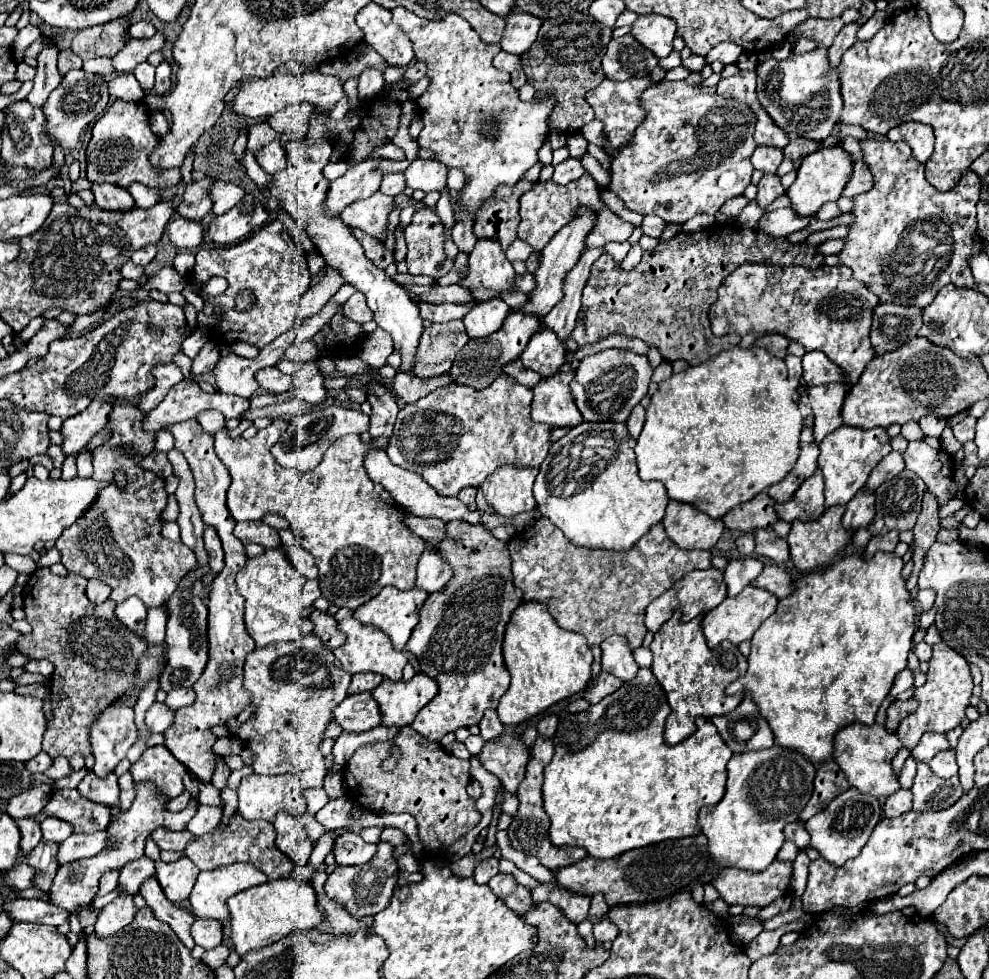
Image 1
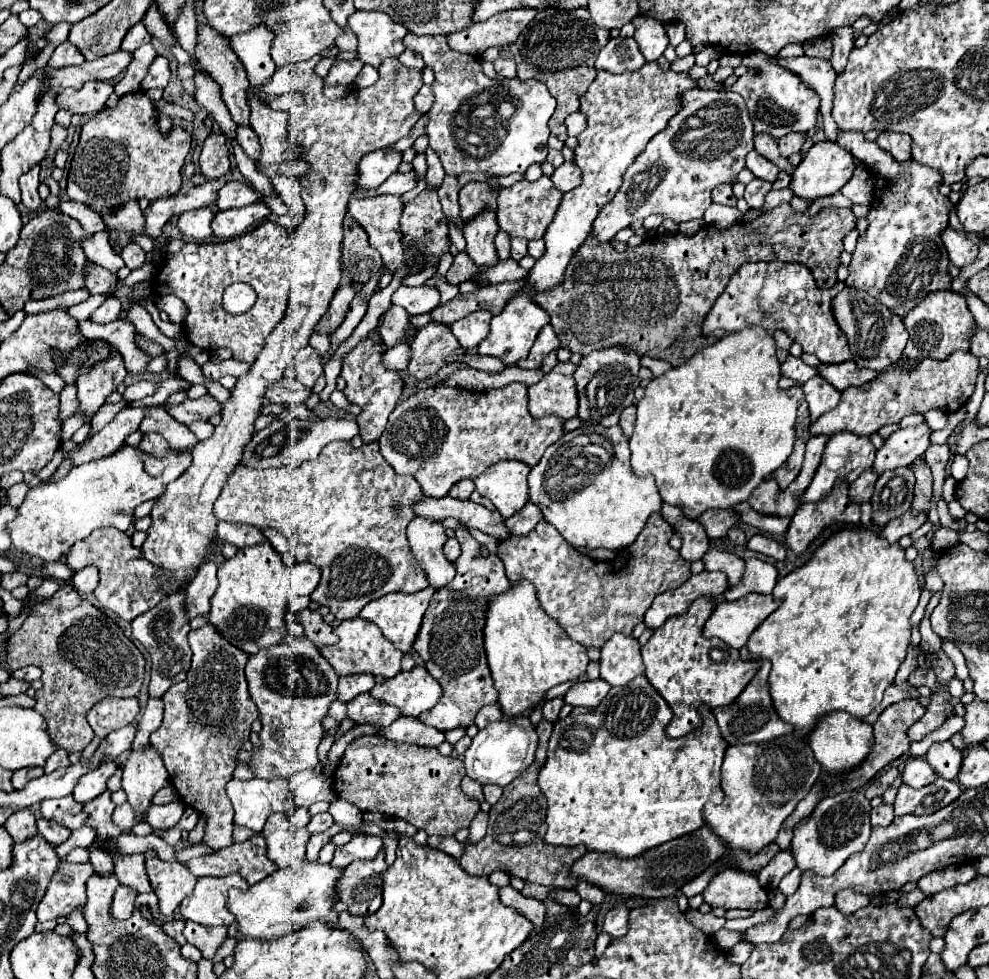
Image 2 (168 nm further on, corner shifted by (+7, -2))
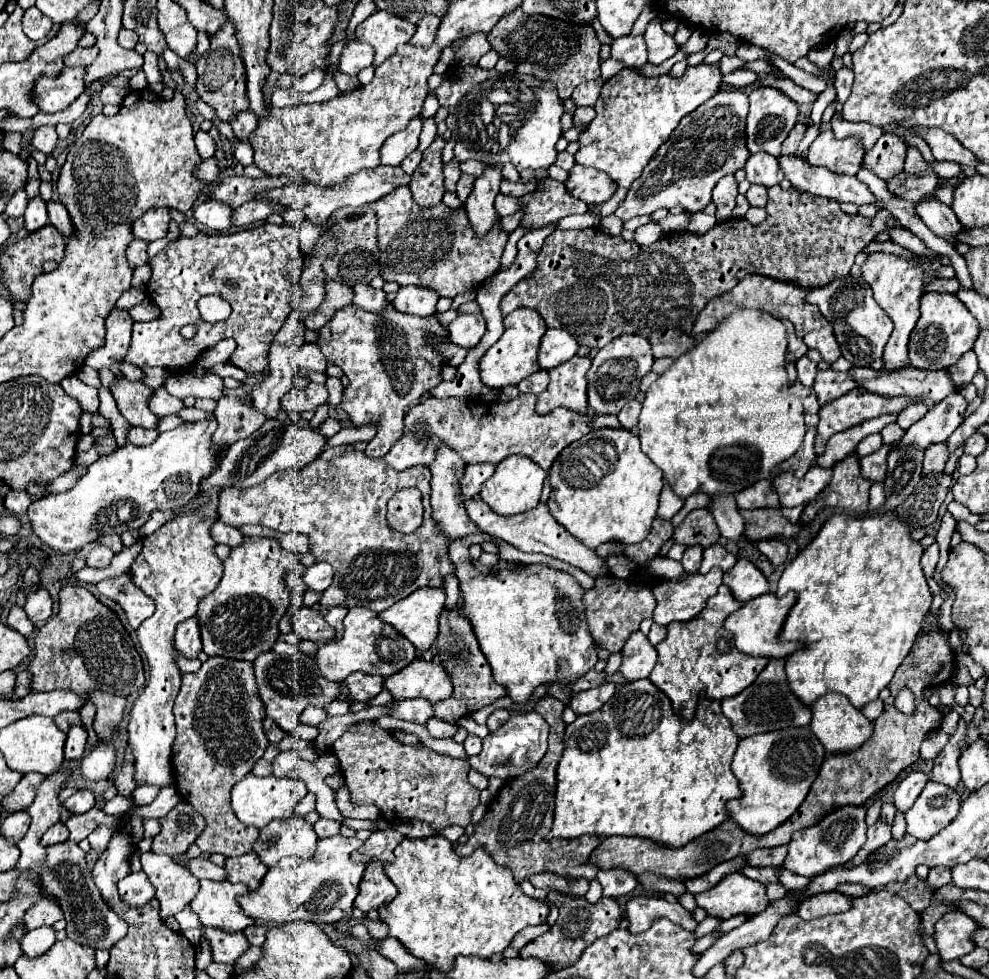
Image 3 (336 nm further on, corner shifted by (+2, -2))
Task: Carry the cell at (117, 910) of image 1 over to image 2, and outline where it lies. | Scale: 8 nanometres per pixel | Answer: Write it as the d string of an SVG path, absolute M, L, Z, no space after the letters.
M119 885L115 891L115 897L113 897L113 903L111 903L111 911L109 911L111 917L119 919L119 921L129 919L135 909L135 897L137 897L135 891L129 891L129 887Z

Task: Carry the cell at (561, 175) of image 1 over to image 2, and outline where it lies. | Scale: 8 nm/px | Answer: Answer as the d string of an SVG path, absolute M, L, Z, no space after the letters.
M563 163L561 167L555 169L555 173L551 175L551 181L559 191L567 193L573 187L577 187L577 183L581 181L579 177L581 177L581 171L575 167L575 163Z

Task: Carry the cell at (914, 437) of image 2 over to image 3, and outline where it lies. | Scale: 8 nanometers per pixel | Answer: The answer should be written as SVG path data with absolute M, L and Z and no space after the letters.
M954 391L952 395L942 399L934 409L930 409L926 417L916 421L904 433L898 445L916 445L918 449L926 449L932 443L946 441L962 425L966 407L966 399L958 391Z

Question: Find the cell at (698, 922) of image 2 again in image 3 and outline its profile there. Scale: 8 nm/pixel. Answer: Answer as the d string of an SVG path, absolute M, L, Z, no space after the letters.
M634 897L626 903L626 917L630 921L632 933L646 931L656 919L670 919L686 931L696 929L696 921L690 911L686 911L680 903L668 903L662 897Z

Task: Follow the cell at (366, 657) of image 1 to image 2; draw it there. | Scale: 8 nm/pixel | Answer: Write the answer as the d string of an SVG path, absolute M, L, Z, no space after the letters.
M353 617L347 621L341 621L335 629L335 635L339 637L339 643L323 647L321 655L333 665L333 669L339 675L353 675L353 673L371 673L371 675L379 675L385 679L395 677L401 671L401 659L403 653L397 651L383 635L381 631L375 627L375 623L365 621L361 617Z

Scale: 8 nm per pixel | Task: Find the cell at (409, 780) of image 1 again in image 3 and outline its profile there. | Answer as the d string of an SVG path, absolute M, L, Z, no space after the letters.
M372 721L354 723L348 727L348 731L332 743L330 749L342 769L344 783L350 789L350 801L354 805L376 805L384 819L388 821L404 821L404 819L422 819L432 825L434 831L440 831L448 825L460 825L466 827L470 823L470 815L474 807L480 803L478 795L480 791L468 783L468 771L470 765L466 759L454 759L450 755L440 755L428 747L420 745L404 745L396 741L390 731L378 727Z

